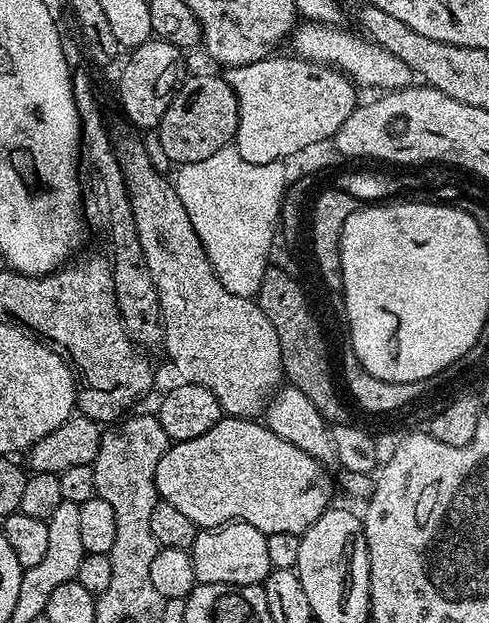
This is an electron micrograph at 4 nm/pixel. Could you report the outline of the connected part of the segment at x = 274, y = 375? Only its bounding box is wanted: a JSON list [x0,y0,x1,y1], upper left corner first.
[113,124,284,419]

